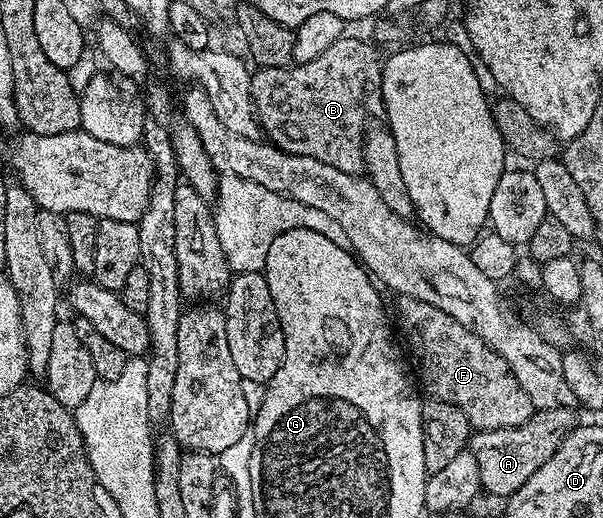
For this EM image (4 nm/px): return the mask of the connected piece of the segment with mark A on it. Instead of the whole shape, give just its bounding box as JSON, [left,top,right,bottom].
[469,408,577,498]

